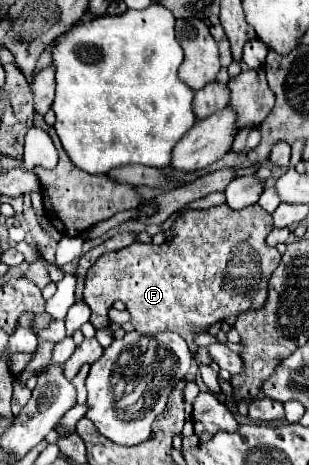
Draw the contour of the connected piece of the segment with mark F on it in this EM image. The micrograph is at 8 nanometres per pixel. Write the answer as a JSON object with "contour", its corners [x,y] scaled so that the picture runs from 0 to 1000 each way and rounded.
{"contour":[[[712,439],[673,452],[608,452],[589,460],[557,495],[563,516],[550,525],[421,525],[382,542],[343,542],[311,559],[311,568],[278,585],[272,606],[272,649],[291,658],[298,680],[291,692],[311,705],[353,699],[350,662],[375,645],[395,645],[427,680],[427,697],[453,718],[505,718],[524,710],[576,714],[615,740],[621,761],[644,755],[628,744],[621,723],[628,710],[667,705],[764,684],[803,667],[848,662],[867,641],[867,602],[880,585],[900,576],[913,546],[893,533],[861,529],[861,508],[887,490],[880,465],[848,452],[835,439],[803,443],[790,452],[751,452],[738,439]]]}

